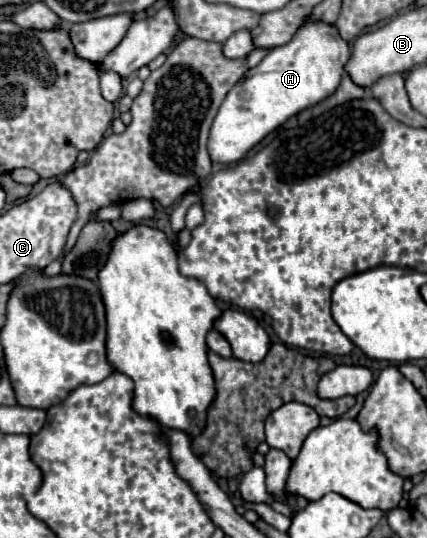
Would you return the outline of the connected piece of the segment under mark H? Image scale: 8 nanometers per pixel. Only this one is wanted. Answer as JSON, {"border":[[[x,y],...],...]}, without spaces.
{"border":[[[304,19],[290,43],[272,49],[256,67],[248,69],[246,77],[242,77],[226,95],[210,127],[208,153],[212,163],[238,163],[284,121],[332,95],[342,79],[348,57],[350,43],[340,37],[336,25]]]}

